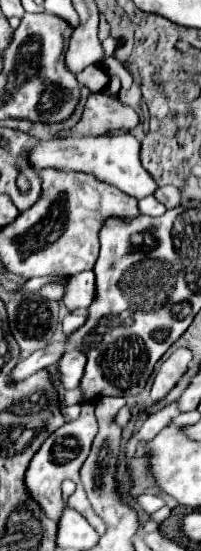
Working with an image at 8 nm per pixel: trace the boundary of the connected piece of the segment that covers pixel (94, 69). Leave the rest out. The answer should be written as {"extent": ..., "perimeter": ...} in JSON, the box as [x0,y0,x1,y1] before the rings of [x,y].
{"extent":[75,65,109,93],"perimeter":[[[89,65],[87,69],[83,69],[81,73],[75,75],[79,85],[87,87],[91,93],[99,93],[107,87],[109,83],[109,77],[107,77],[107,71],[101,67],[101,65]]]}

